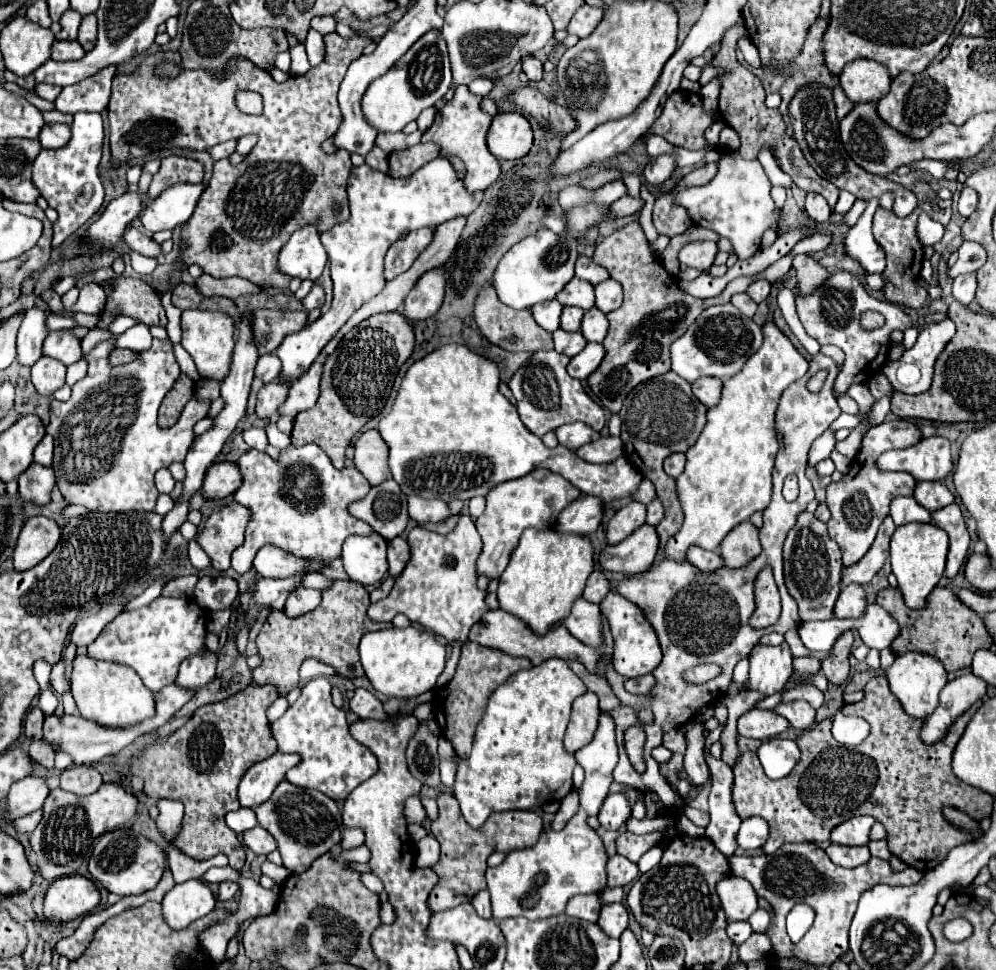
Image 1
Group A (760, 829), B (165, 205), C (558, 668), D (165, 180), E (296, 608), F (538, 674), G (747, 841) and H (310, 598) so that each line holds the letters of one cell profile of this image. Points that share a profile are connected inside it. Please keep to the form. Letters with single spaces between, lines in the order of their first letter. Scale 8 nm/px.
A G
B
C F
D
E H

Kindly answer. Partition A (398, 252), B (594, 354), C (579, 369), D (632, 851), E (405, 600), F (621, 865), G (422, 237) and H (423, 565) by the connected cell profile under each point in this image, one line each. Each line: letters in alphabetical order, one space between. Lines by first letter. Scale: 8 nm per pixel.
A G
B C
D
E H
F

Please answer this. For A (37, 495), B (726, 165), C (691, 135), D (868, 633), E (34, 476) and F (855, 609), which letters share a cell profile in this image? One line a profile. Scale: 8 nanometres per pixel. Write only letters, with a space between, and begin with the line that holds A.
A E
B
C
D
F

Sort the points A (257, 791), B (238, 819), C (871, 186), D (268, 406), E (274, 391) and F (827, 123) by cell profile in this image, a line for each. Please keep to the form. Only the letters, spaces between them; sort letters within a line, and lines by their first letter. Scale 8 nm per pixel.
A
B
C F
D E

